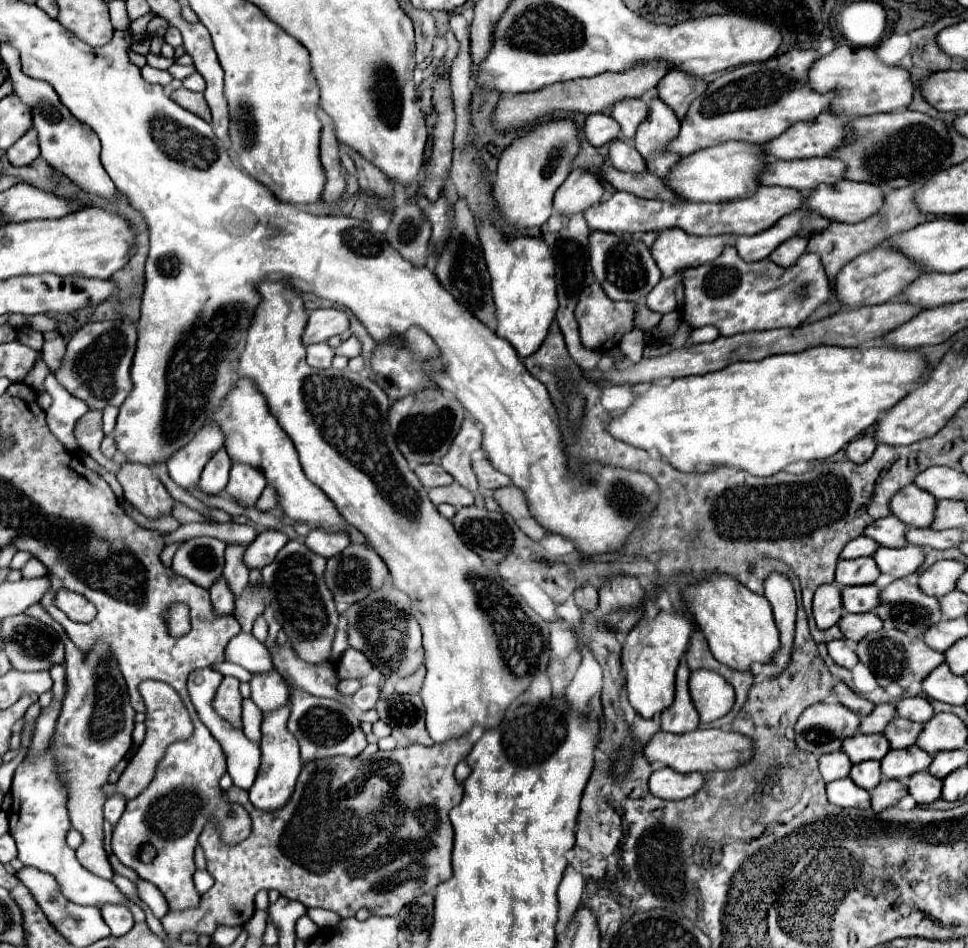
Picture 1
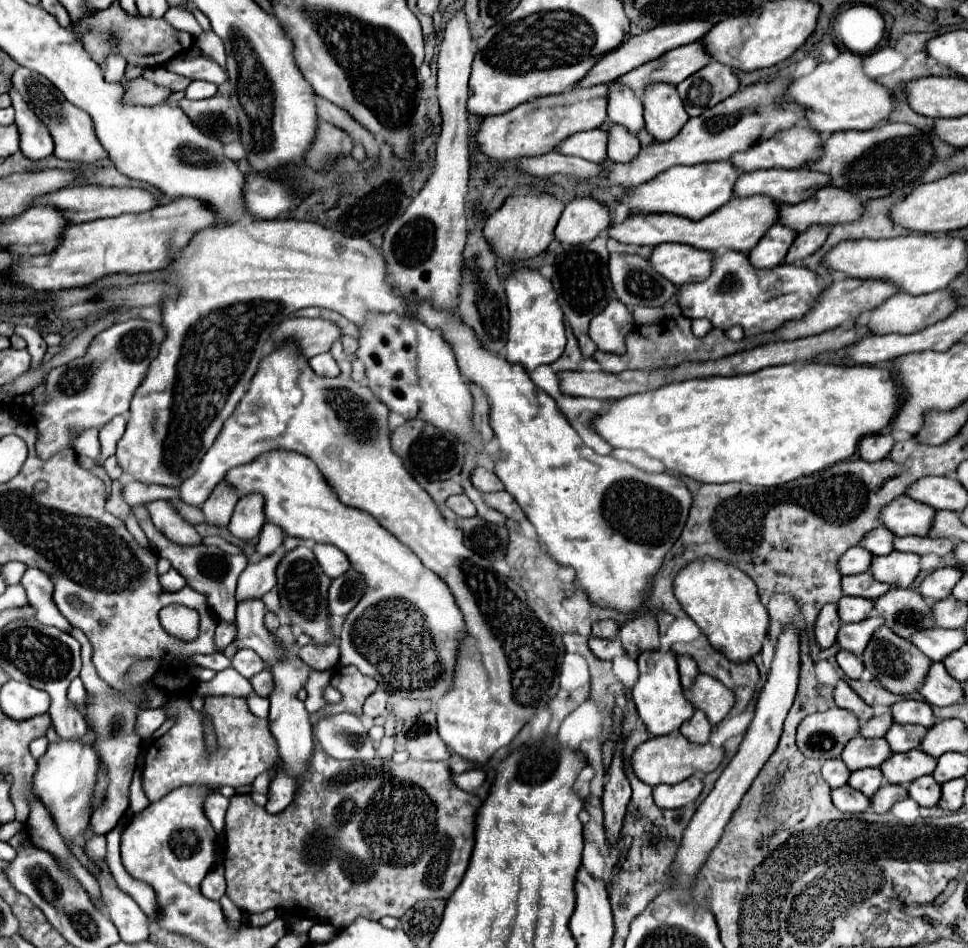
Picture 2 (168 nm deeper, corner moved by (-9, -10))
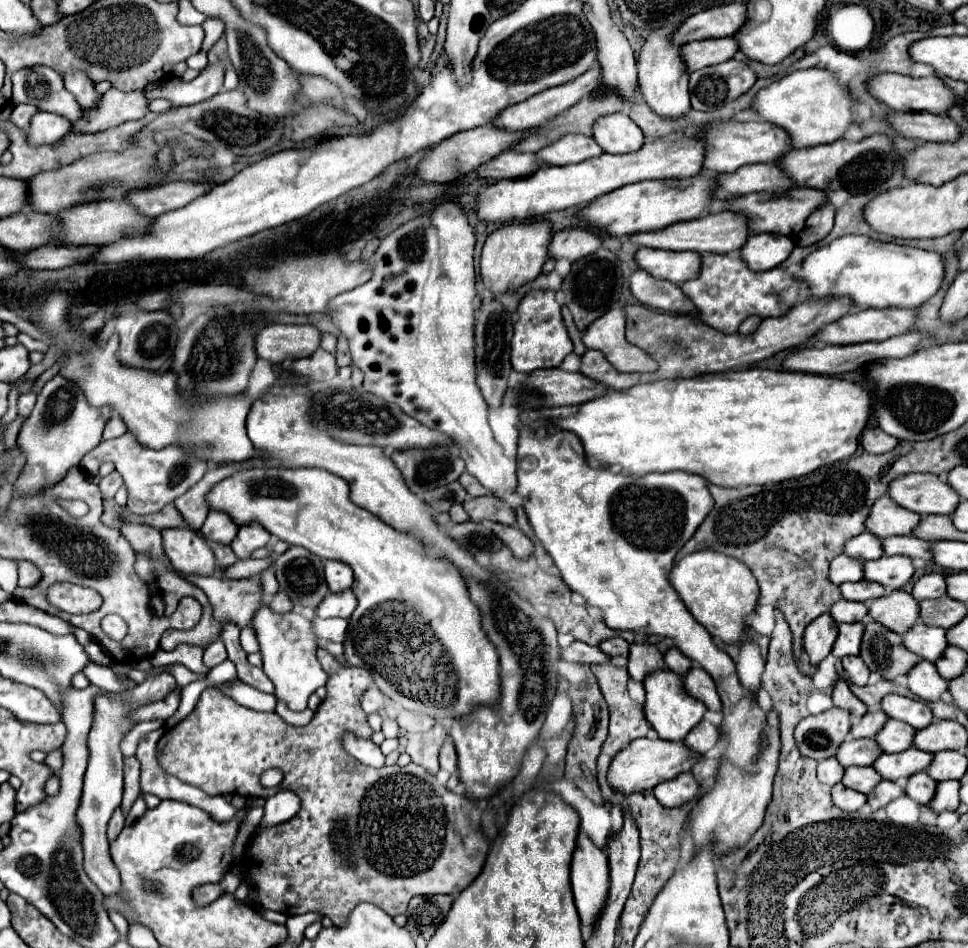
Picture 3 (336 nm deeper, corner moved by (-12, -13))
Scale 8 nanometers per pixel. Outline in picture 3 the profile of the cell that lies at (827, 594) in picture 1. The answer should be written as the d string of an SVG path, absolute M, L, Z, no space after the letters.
M829 614L815 618L805 628L803 636L803 650L807 662L811 666L817 666L821 660L825 660L831 654L835 638L837 638L837 622L831 620Z

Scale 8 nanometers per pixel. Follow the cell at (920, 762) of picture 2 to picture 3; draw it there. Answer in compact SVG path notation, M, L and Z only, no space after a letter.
M915 746L897 752L897 754L881 754L875 762L873 768L881 774L885 780L899 780L899 778L909 778L915 772L927 770L927 764L931 764L931 754L923 752Z

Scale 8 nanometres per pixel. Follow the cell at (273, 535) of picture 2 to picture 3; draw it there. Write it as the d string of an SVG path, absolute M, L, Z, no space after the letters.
M241 560L237 562L237 566L229 566L225 572L223 572L223 578L229 578L229 580L239 580L239 578L251 578L251 576L257 576L261 574L263 570L267 570L271 566L269 560Z

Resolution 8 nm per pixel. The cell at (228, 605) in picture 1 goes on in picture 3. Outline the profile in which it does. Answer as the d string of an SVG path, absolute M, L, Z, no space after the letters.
M217 640L217 642L209 644L209 646L207 646L207 650L205 650L205 654L203 654L203 664L211 670L211 668L215 668L217 664L221 664L223 660L227 660L225 644L223 644L221 640Z

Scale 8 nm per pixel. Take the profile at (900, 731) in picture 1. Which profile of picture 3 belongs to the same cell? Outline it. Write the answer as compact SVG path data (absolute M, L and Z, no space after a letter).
M887 720L881 732L877 732L875 740L883 748L883 752L903 752L911 746L911 740L915 736L915 728L901 720Z

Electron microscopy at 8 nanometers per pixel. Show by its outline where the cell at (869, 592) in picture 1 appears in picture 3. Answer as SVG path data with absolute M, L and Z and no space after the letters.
M839 600L831 606L831 616L835 622L861 622L867 618L867 606L863 602Z

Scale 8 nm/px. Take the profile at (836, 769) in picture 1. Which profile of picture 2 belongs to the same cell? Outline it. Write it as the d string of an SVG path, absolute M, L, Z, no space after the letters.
M832 759L832 761L824 761L822 765L822 777L824 781L836 789L836 787L842 787L846 785L848 777L850 777L850 769L844 765L842 759Z

